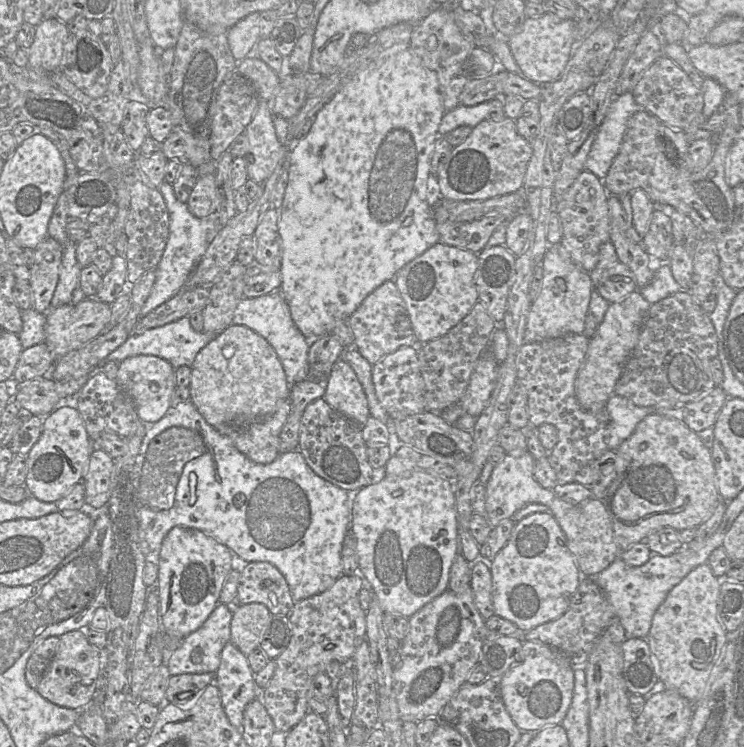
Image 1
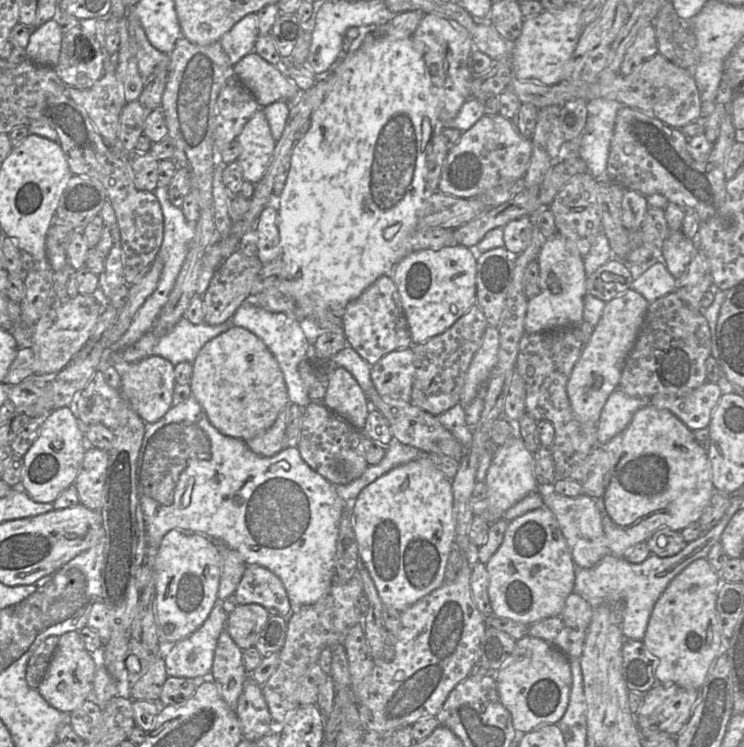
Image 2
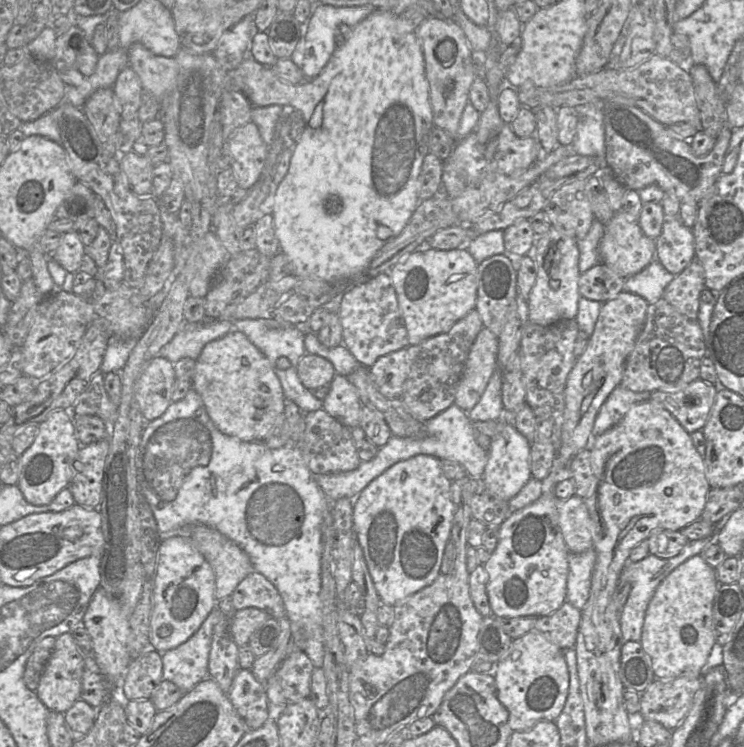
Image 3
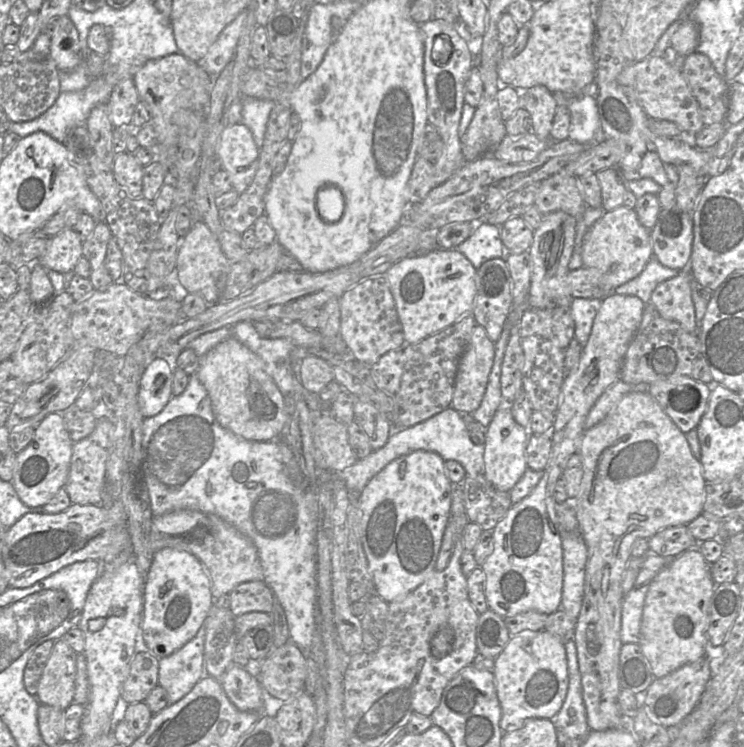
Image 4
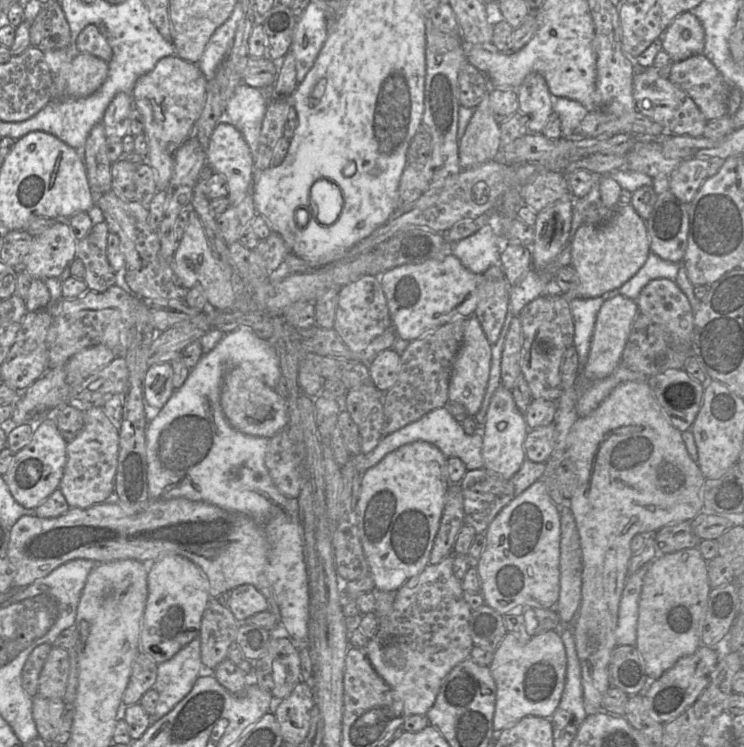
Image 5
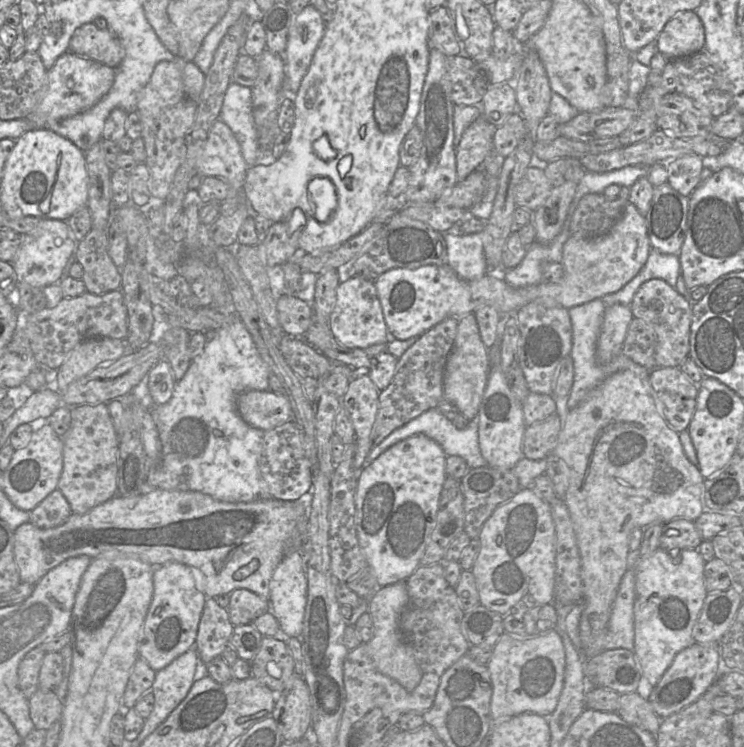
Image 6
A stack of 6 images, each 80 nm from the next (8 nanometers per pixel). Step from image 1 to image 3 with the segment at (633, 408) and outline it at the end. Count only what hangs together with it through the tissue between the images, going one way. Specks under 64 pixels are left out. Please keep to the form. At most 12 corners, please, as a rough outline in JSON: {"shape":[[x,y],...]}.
{"shape":[[616,387],[601,406],[592,438],[618,424],[650,392]]}

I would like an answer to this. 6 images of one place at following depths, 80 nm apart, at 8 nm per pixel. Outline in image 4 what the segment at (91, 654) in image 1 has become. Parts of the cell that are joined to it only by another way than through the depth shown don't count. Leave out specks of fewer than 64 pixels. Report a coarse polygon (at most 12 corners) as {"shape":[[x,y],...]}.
{"shape":[[56,640],[37,700],[64,711],[73,703],[77,653]]}

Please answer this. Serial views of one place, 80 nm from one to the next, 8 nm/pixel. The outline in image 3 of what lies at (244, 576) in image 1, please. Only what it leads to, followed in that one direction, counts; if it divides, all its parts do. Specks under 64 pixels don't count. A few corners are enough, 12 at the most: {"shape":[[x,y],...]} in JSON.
{"shape":[[257,571],[231,596],[235,611],[254,607],[286,616],[281,595]]}

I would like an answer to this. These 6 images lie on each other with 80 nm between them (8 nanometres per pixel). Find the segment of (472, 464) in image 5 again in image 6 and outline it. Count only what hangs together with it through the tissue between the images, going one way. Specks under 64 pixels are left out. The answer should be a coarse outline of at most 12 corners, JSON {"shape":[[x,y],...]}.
{"shape":[[437,408],[396,429],[365,458],[366,468],[391,446],[416,434],[436,441],[469,468],[488,466],[477,419],[458,429]]}

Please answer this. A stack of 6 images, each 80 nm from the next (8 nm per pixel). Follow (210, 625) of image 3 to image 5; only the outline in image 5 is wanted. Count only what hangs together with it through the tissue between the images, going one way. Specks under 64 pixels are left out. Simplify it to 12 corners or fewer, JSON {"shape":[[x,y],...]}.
{"shape":[[199,636],[158,664],[151,723],[190,693],[202,664]]}

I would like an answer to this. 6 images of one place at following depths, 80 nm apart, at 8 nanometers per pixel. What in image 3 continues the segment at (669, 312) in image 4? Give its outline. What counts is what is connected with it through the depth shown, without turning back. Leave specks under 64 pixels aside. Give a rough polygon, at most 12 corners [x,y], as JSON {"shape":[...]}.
{"shape":[[694,259],[662,295],[696,320],[705,288],[704,269]]}

